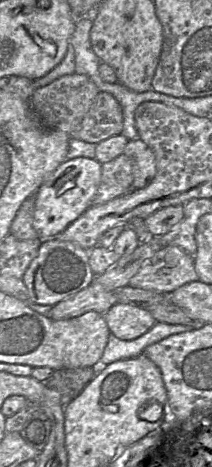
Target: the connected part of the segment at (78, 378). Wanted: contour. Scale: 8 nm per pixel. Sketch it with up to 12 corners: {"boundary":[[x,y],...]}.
{"boundary":[[92,367],[58,369],[43,383],[65,406],[94,378]]}

